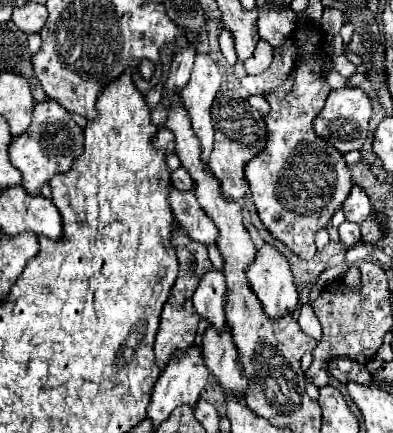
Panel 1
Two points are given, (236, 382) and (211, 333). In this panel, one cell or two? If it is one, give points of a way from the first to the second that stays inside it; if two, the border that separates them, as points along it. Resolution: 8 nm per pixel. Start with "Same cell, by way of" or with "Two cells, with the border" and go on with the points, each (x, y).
Same cell, by way of (219, 372)

